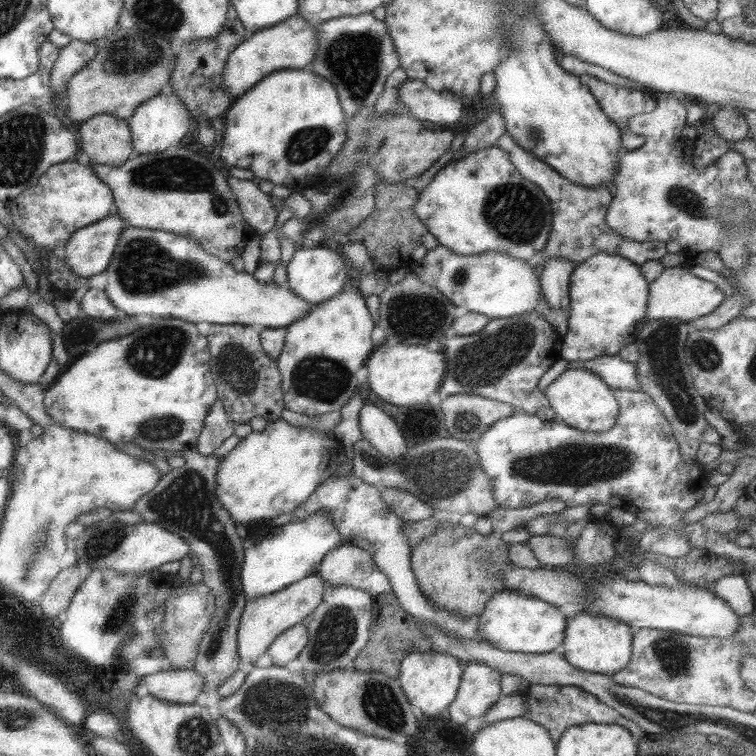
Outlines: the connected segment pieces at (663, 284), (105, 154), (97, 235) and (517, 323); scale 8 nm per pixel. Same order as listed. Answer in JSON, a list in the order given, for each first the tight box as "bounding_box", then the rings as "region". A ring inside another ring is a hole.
[{"bounding_box":[647,265,724,323],"region":[[[686,265],[665,267],[660,276],[649,283],[647,320],[676,319],[689,323],[716,310],[724,299],[723,290],[712,281],[707,281],[690,273]]]},{"bounding_box":[80,114,134,166],"region":[[[98,114],[81,121],[80,155],[91,166],[122,166],[134,156],[131,138],[127,119],[111,114]]]},{"bounding_box":[61,214,124,278],"region":[[[117,214],[79,228],[64,245],[61,259],[80,278],[96,276],[108,268],[124,228]]]},{"bounding_box":[438,312,563,421],"region":[[[524,312],[512,319],[490,320],[486,328],[480,330],[478,334],[454,336],[444,341],[446,372],[444,372],[444,382],[438,392],[442,398],[446,398],[446,394],[472,395],[476,390],[478,396],[511,404],[516,412],[525,412],[532,416],[539,416],[542,420],[553,421],[554,411],[537,384],[543,374],[561,359],[562,339],[563,335],[558,334],[538,312]]]}]

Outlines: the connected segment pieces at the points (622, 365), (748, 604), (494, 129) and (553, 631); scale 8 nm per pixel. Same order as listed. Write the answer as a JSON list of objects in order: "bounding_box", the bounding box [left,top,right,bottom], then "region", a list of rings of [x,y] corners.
[{"bounding_box":[568,355,641,391],"region":[[[618,355],[601,356],[592,360],[568,363],[570,368],[585,368],[595,372],[612,390],[641,391],[634,363],[622,360]]]},{"bounding_box":[699,576,755,616],"region":[[[726,576],[722,580],[716,580],[714,586],[699,588],[704,588],[720,597],[739,616],[748,615],[755,610],[753,591],[748,587],[748,579],[742,576]]]},{"bounding_box":[461,110,506,158],"region":[[[496,110],[492,115],[486,117],[486,120],[476,124],[472,129],[468,129],[461,158],[496,146],[497,140],[506,133],[505,122],[501,114],[500,110]]]},{"bounding_box":[479,590,567,654],"region":[[[508,590],[492,595],[486,602],[484,610],[479,614],[479,636],[504,652],[544,654],[561,646],[566,623],[567,617],[559,608],[536,597],[525,597]]]}]

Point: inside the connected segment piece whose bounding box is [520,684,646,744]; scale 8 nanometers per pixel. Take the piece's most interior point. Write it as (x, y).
(555, 708)

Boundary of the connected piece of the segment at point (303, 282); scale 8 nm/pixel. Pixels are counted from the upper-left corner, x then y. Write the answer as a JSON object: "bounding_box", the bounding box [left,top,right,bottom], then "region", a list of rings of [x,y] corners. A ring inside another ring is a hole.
{"bounding_box":[286,245,354,305],"region":[[[321,245],[297,250],[286,265],[288,287],[308,304],[317,305],[336,296],[346,284],[354,281],[351,268],[335,248]]]}

